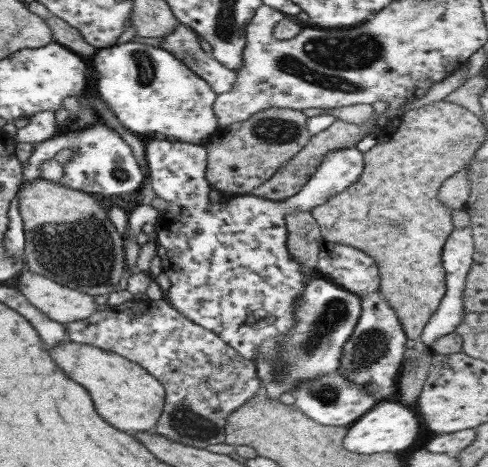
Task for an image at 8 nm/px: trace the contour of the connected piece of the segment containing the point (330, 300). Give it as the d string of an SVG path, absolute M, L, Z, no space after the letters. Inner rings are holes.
M325 277L307 281L302 294L296 299L291 335L282 345L278 358L257 356L254 359L258 378L265 383L267 397L279 400L282 393L290 393L298 383L336 371L343 346L349 341L361 312L361 300L354 293Z

